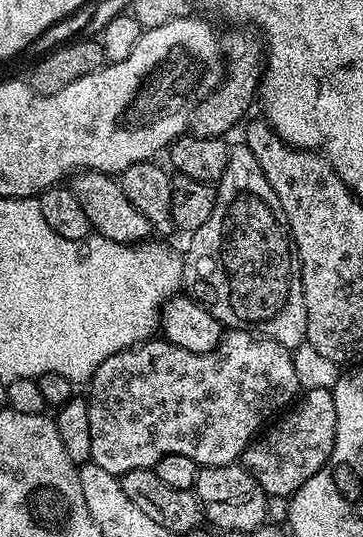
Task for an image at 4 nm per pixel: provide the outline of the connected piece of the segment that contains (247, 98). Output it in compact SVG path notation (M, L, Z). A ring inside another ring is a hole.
M235 25L223 31L219 46L225 50L225 80L218 89L198 106L193 118L193 133L196 137L223 137L248 116L251 104L256 104L261 89L261 78L266 62L265 45L260 34L250 26Z

